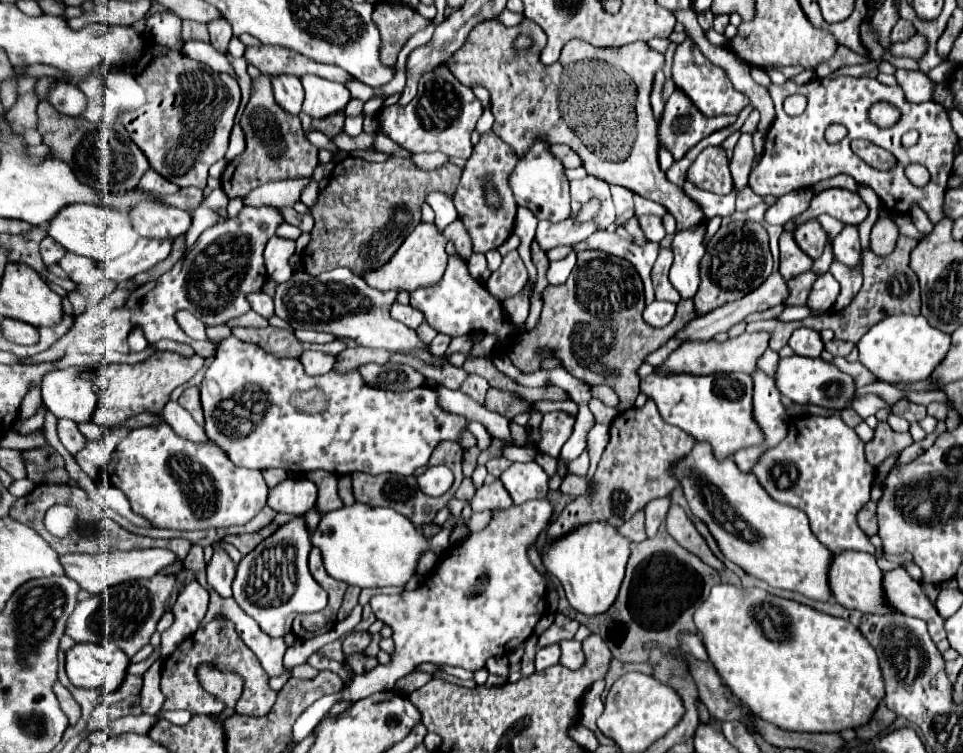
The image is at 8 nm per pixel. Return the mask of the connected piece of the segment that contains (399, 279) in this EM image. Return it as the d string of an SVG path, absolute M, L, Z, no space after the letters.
M420 222L410 234L408 238L402 242L402 246L396 250L396 254L386 262L386 266L378 268L378 270L370 270L370 272L364 272L362 278L368 286L376 288L376 290L416 290L416 288L424 288L424 286L434 286L444 270L446 270L446 238L434 230L434 224L424 224Z

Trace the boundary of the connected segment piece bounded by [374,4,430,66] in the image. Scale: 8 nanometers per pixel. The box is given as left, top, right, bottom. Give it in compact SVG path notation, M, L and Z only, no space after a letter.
M376 4L374 24L382 34L382 62L390 66L410 36L424 30L430 20L404 4Z

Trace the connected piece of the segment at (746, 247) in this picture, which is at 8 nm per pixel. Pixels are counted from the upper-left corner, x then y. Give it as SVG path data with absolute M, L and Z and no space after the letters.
M730 222L710 238L706 246L706 258L702 258L702 282L694 296L694 310L698 316L710 310L734 302L754 288L758 288L772 272L772 254L768 248L768 234L756 222Z

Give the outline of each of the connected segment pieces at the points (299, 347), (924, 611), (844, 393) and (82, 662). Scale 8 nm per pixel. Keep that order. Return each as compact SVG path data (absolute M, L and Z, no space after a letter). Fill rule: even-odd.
M274 326L268 328L232 328L232 334L240 338L242 342L258 344L268 354L274 354L278 358L300 358L306 350L320 350L330 354L330 344L304 344L300 342L292 332L280 330Z
M894 568L884 574L886 598L890 598L892 606L906 616L922 618L928 622L928 630L934 642L946 638L944 620L938 614L934 602L924 594L920 582L916 582L904 568Z
M798 354L780 358L778 370L774 374L776 388L780 390L782 396L790 398L796 404L818 404L824 408L846 408L854 400L854 384L852 376L840 372L836 366L830 362L824 362L822 358L802 358ZM838 394L838 398L836 398Z
M76 644L66 652L66 674L70 682L86 690L90 688L94 690L108 688L108 692L118 690L128 674L128 666L130 666L130 658L114 644Z

